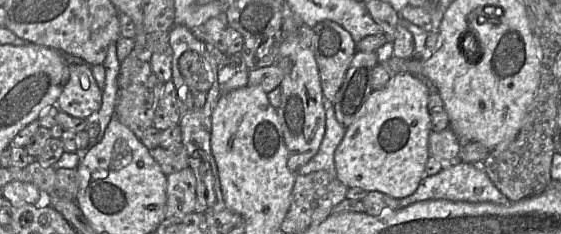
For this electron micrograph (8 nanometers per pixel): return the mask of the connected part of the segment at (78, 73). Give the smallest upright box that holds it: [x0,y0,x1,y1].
[56,62,102,119]

